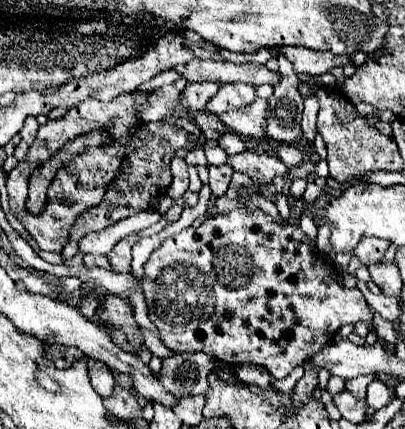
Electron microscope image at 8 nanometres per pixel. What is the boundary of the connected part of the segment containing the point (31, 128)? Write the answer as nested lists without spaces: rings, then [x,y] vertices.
[[[29,117],[27,121],[25,121],[25,125],[23,125],[23,129],[19,131],[19,135],[23,137],[23,141],[25,143],[33,143],[33,139],[35,139],[37,135],[37,127],[39,127],[39,123],[37,123],[37,119],[33,119],[33,117]]]

